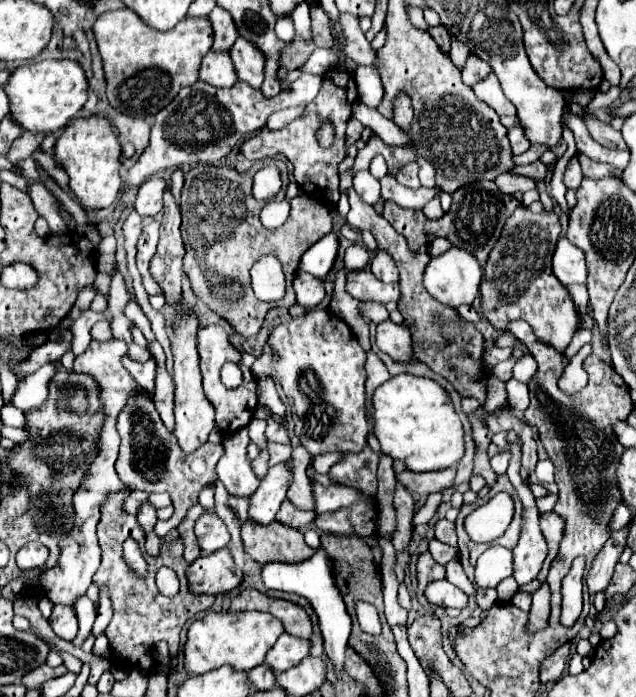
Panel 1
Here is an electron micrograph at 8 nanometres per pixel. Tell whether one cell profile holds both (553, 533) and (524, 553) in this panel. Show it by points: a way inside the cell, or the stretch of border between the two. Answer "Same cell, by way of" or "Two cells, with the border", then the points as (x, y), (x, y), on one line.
Two cells, with the border (537, 579), (537, 576), (539, 572), (542, 570), (543, 563), (548, 554), (548, 547), (540, 529), (540, 513)

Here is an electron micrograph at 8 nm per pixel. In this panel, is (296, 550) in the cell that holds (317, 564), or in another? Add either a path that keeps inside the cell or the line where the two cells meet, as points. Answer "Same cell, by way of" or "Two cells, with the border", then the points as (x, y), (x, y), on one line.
Two cells, with the border (261, 565), (271, 562), (299, 563), (311, 557), (314, 550), (304, 541), (303, 530)

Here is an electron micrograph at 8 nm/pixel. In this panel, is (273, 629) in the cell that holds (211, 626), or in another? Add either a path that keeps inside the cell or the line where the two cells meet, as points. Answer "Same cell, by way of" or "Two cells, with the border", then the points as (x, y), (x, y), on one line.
Same cell, by way of (242, 639)

